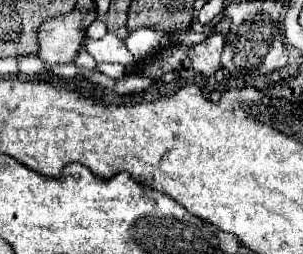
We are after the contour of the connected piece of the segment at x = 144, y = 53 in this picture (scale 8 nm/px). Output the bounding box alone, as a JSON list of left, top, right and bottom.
[125,30,169,60]

